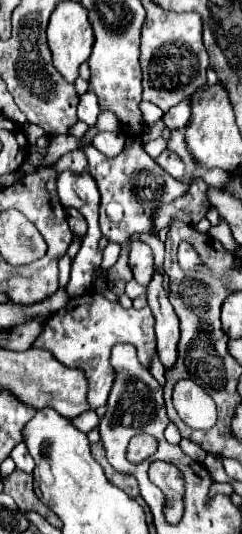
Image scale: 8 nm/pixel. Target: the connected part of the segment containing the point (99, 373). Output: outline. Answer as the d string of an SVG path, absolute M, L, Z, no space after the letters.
M85 293L81 297L73 297L67 307L53 313L45 323L43 331L37 335L31 347L45 347L45 351L53 353L57 361L65 367L75 367L85 371L89 379L89 407L97 409L107 403L107 395L113 385L113 367L109 365L109 353L115 343L129 341L137 347L139 361L149 367L151 355L155 351L155 331L153 331L153 315L149 307L143 309L125 309L119 303L111 303L109 299L97 293Z

